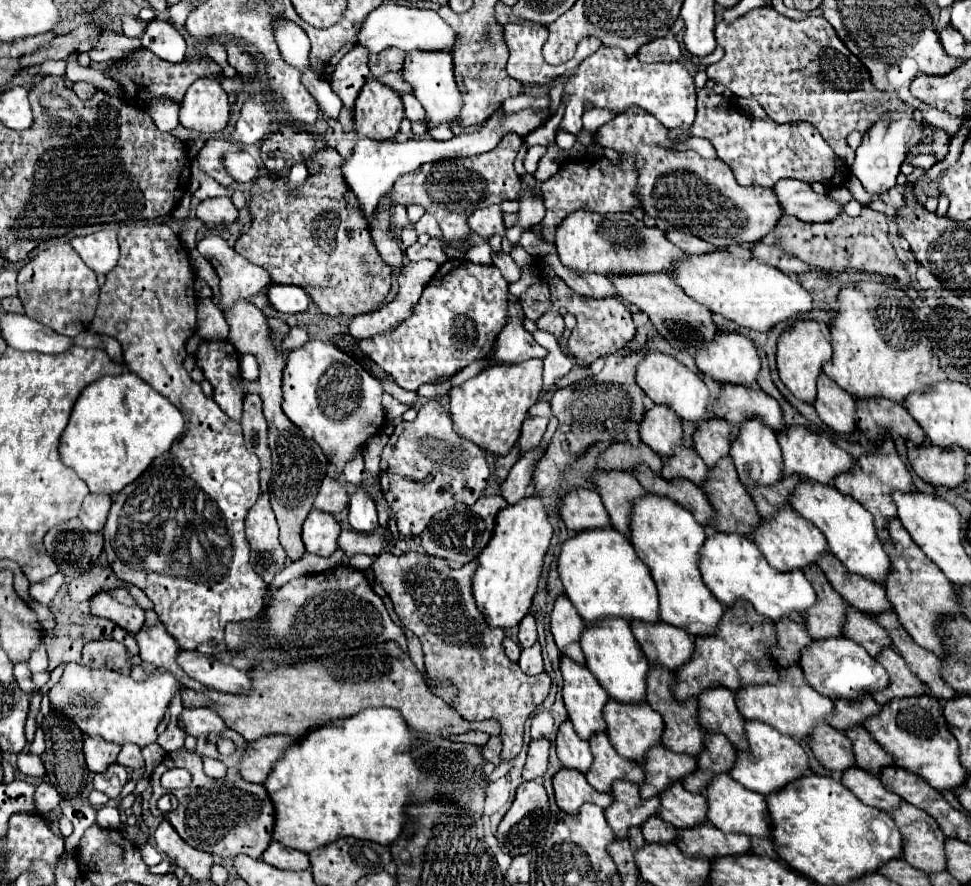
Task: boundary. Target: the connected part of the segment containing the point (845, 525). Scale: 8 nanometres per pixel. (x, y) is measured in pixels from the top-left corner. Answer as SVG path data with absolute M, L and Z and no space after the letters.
M805 481L801 483L801 487L797 487L797 495L793 495L793 509L821 529L831 553L851 573L861 575L863 579L869 579L873 583L885 583L885 579L891 575L891 559L875 533L873 515L855 499L849 499L849 495L839 493L835 487L821 487L821 483Z

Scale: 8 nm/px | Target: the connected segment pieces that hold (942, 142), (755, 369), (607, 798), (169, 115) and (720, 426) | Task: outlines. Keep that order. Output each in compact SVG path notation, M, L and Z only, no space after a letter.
M941 129L933 131L933 157L937 159L937 163L943 161L943 157L947 155L947 151L949 151L949 139L951 137L945 131L941 131Z
M717 333L717 339L713 339L713 343L701 347L701 351L697 351L695 355L697 359L697 367L703 375L715 379L717 383L725 385L743 385L747 389L753 389L757 385L757 377L761 371L761 359L757 355L755 345L743 337L743 335L733 335L733 333Z
M561 769L555 777L553 777L553 789L555 789L555 799L561 811L575 815L579 811L581 805L585 803L595 803L603 809L607 809L613 803L613 795L611 793L599 793L595 791L585 775L581 775L579 771L569 771L569 769Z
M155 97L145 105L145 111L159 127L159 131L173 131L179 125L179 105L167 97Z
M711 419L705 427L697 427L693 433L695 451L707 467L715 467L719 459L727 457L733 439L737 439L739 427L725 423L723 419Z

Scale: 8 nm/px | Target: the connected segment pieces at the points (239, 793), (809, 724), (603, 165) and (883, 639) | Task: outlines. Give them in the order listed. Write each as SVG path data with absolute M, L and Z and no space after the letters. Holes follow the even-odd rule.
M233 729L225 731L225 737L235 741L237 755L229 755L229 757L221 755L217 751L217 737L215 735L201 735L201 737L197 737L197 749L195 749L193 755L189 755L189 759L183 759L183 749L167 753L165 759L155 767L155 771L151 775L153 795L149 799L149 811L153 815L161 815L163 819L169 819L171 825L175 827L175 831L183 837L183 841L187 841L195 849L207 851L211 855L219 855L223 859L235 859L237 855L249 855L253 859L261 859L261 853L267 849L267 845L273 839L275 807L273 807L273 801L269 799L269 793L265 791L263 785L249 783L239 773L239 763L241 763L243 751L249 747L249 741L245 741ZM203 757L211 757L211 759L223 761L225 767L227 767L227 775L217 779L217 781L213 781L211 777L203 775L203 761L201 761ZM173 767L183 767L183 769L191 771L191 775L193 775L191 787L177 789L177 791L169 791L169 789L161 787L159 777L167 769L173 769ZM165 793L173 793L179 799L179 805L177 805L175 811L163 813L157 807L157 801Z
M799 665L781 669L781 683L777 683L777 687L749 687L749 691L737 691L737 707L745 719L767 723L793 739L809 739L813 727L825 721L825 717L835 709L831 699L819 695L805 681L803 669Z
M619 155L621 163L619 165L611 165L605 157L591 161L585 169L585 159L569 159L565 163L561 163L559 171L541 185L543 191L543 201L545 201L545 219L541 221L541 237L553 241L555 239L555 231L561 225L561 221L583 209L583 211L595 211L595 213L617 213L617 211L629 211L631 207L639 205L637 195L633 193L635 189L635 167L633 167L633 157L629 155Z
M847 607L847 625L843 635L865 647L873 657L893 645L889 633L871 615L861 615L861 611L853 611L853 607Z

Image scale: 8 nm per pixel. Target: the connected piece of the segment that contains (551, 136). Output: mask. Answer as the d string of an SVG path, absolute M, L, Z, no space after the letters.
M562 100L555 114L546 122L544 126L524 137L528 148L534 145L547 147L555 143L556 130L559 128L559 123L563 117L563 111L565 111L565 101Z

